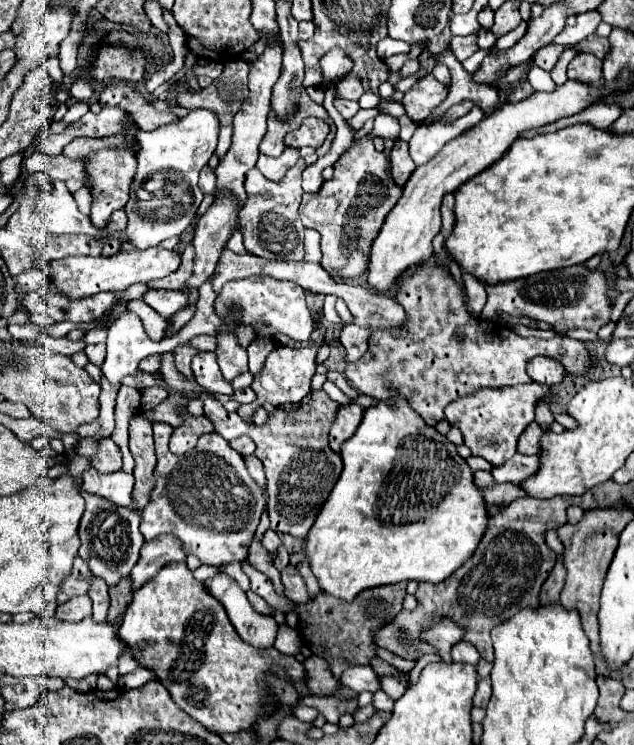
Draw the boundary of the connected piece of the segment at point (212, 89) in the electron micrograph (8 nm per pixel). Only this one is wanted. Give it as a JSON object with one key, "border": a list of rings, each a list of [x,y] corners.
{"border":[[[233,60],[233,62],[225,64],[221,76],[219,76],[217,80],[213,80],[213,84],[211,84],[209,88],[201,90],[201,92],[195,92],[195,90],[191,90],[191,88],[185,88],[185,90],[181,90],[181,92],[175,96],[175,100],[177,100],[179,106],[185,106],[185,108],[189,108],[189,110],[209,108],[209,110],[213,110],[213,112],[217,112],[217,114],[221,116],[219,146],[217,146],[217,150],[215,150],[219,156],[223,156],[223,154],[229,150],[229,146],[231,146],[231,136],[233,136],[233,132],[231,132],[231,120],[233,120],[233,116],[239,112],[241,102],[243,102],[245,96],[247,96],[247,74],[249,74],[249,68],[247,68],[247,64],[245,64],[245,68],[241,68],[239,64],[245,64],[245,62],[243,62],[243,60]]]}

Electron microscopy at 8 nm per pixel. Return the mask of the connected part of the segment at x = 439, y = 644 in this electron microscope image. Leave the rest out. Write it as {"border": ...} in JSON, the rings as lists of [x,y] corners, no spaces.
{"border":[[[441,620],[423,634],[423,638],[439,650],[439,656],[443,662],[451,662],[449,650],[453,644],[457,644],[461,640],[461,636],[463,636],[463,630],[457,624],[453,624],[451,620]]]}

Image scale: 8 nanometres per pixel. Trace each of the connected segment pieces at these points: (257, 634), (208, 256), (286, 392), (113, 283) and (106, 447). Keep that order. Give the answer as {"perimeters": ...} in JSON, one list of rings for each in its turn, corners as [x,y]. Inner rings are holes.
{"perimeters":[[[[217,572],[215,576],[205,580],[205,586],[207,592],[211,592],[213,598],[217,598],[225,606],[231,624],[245,642],[257,648],[273,646],[277,634],[275,618],[253,610],[237,580],[233,580],[223,572]]],[[[223,192],[201,216],[195,228],[195,268],[185,286],[199,288],[213,274],[219,256],[237,226],[237,196]]],[[[281,346],[277,348],[275,352],[269,354],[263,370],[255,376],[251,388],[255,390],[257,394],[257,402],[263,404],[273,404],[273,406],[281,406],[281,404],[287,404],[287,402],[301,402],[303,396],[307,396],[311,392],[309,388],[309,382],[315,374],[315,354],[317,354],[317,348],[287,348],[287,346]]],[[[159,246],[149,250],[135,250],[135,252],[117,252],[109,258],[105,256],[69,256],[61,260],[53,260],[49,266],[51,282],[57,292],[69,296],[71,300],[87,298],[99,292],[123,292],[135,282],[149,282],[155,278],[165,278],[167,274],[175,272],[181,264],[179,254],[171,250],[163,250]]],[[[105,438],[101,442],[101,448],[99,448],[97,456],[93,458],[93,468],[97,468],[99,472],[121,470],[121,452],[119,452],[119,446],[111,438]]]]}

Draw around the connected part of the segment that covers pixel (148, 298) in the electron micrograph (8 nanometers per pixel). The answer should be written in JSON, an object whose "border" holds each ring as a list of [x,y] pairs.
{"border":[[[147,290],[143,294],[143,302],[163,318],[173,316],[177,310],[187,306],[187,298],[181,290]]]}

